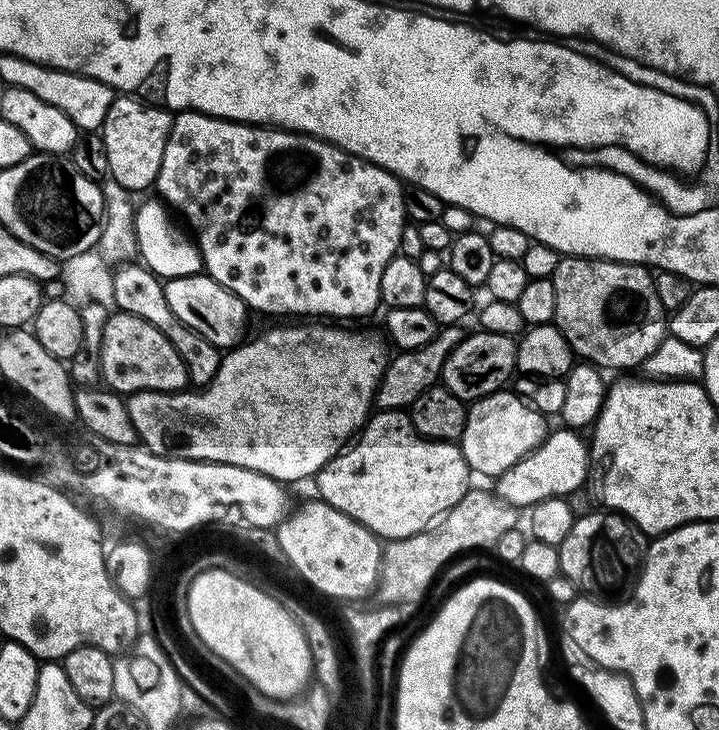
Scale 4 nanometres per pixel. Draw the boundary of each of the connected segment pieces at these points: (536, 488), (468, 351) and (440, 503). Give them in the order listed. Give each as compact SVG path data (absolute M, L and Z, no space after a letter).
M556 430L549 431L544 440L530 454L526 454L518 462L514 462L514 466L510 466L510 470L503 472L501 476L495 477L494 487L495 495L499 496L505 504L511 504L517 510L527 510L533 504L542 502L546 498L554 498L555 496L571 497L571 492L576 492L584 484L584 479L590 476L590 448L579 431L576 430Z
M476 330L473 336L472 333L465 335L464 340L450 350L450 358L446 358L442 366L443 386L465 402L475 402L501 391L516 372L516 345L517 341L506 334Z
M380 410L369 415L355 443L337 452L335 458L316 473L314 483L320 491L317 492L319 499L334 506L334 510L340 510L342 514L356 519L381 541L387 542L417 536L433 527L437 518L443 517L444 513L458 506L458 502L462 502L470 487L468 476L470 477L470 469L459 443L450 440L429 440L420 436L407 411Z

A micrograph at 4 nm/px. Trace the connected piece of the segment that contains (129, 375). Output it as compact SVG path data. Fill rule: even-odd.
M121 311L109 315L102 334L100 375L103 383L117 394L179 392L188 384L186 366L167 338L158 334L150 322Z

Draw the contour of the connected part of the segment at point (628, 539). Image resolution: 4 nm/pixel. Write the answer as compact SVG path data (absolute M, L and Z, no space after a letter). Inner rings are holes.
M611 510L599 511L588 512L585 516L577 515L574 526L570 526L570 534L562 538L558 545L559 575L576 584L581 593L604 602L612 602L631 593L634 587L633 578L640 575L644 558L648 555L650 540L628 517Z

